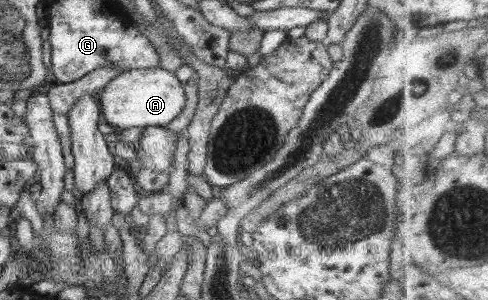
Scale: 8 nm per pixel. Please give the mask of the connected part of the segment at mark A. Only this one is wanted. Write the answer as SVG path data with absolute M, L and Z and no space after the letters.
M161 67L132 69L112 78L98 93L98 103L105 122L115 128L167 127L179 117L185 106L183 83L174 72Z

